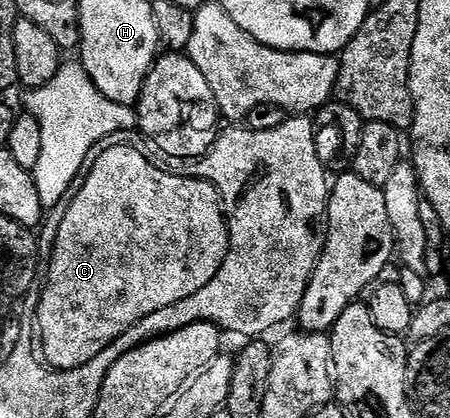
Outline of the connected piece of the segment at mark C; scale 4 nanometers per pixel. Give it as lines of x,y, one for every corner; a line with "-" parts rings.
117,144
111,148
103,147
93,157
84,179
77,185
73,195
69,197
69,200
71,198
70,205
68,205
69,200
65,205
66,213
63,214
62,221
58,224
58,233
54,236
54,253
50,256
50,273
47,276
45,273
44,276
46,289
42,292
42,301
38,304
38,314
36,314
46,363
59,372
79,368
92,362
92,358
96,358
96,354
100,354
112,342
116,342
116,338
120,338
120,334
124,334
129,328
136,326
136,322
148,318
148,314
156,314
156,310
164,310
164,306
172,306
172,302
184,302
184,298
192,298
192,294
196,294
196,290
204,290
204,286
208,286
208,282
212,282
216,278
226,257
230,240
226,230
222,198
217,190
205,178
195,178
193,175
191,175
192,177
177,176
174,172
165,172
164,169
157,168
142,151
141,147
130,148
126,144

